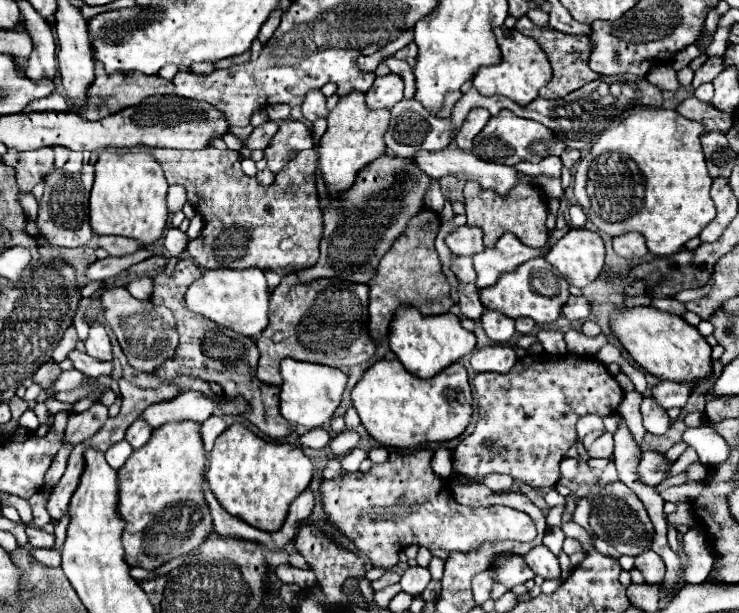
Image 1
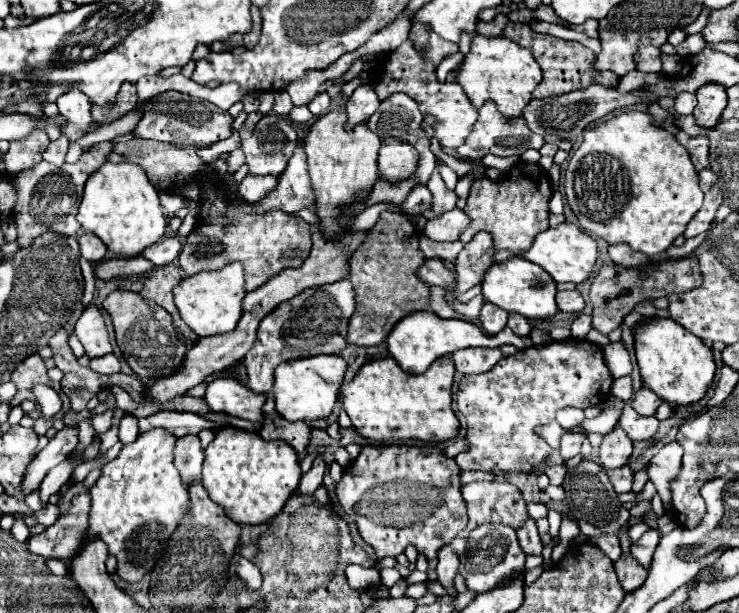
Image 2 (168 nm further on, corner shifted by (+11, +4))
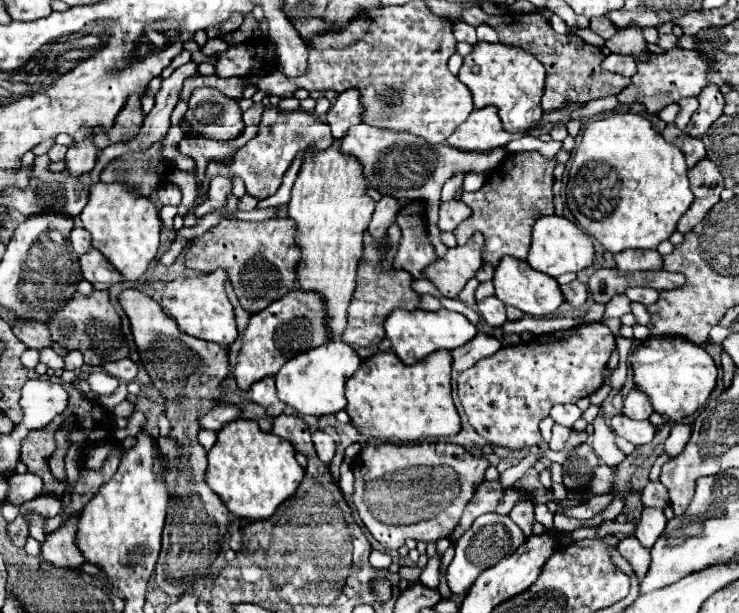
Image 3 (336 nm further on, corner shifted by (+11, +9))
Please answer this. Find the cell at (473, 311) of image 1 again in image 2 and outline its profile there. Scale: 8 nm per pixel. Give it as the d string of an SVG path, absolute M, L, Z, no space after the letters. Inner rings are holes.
M427 258L419 268L417 268L417 278L423 280L429 286L441 286L445 288L447 284L451 284L455 280L455 274L449 272L441 260L435 258Z

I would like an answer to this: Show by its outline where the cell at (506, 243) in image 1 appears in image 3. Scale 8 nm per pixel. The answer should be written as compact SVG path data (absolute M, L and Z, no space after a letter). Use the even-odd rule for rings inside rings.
M477 231L465 245L457 245L453 249L447 251L447 255L443 259L437 259L435 263L431 263L427 269L425 269L425 277L429 281L433 281L437 285L437 289L445 295L445 297L451 297L455 299L459 295L459 291L465 287L465 283L475 277L475 273L479 271L479 267L483 265L483 259L481 259L481 253L483 253L483 245L485 245L485 237Z

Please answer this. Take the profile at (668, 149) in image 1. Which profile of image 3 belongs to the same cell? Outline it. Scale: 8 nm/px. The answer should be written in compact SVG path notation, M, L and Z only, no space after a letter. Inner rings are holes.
M615 113L605 119L595 119L585 125L581 143L569 165L567 207L575 215L579 227L593 235L607 251L619 253L623 249L657 249L657 245L671 237L681 215L693 203L689 187L685 155L673 143L667 143L661 133L653 129L649 119L637 113Z

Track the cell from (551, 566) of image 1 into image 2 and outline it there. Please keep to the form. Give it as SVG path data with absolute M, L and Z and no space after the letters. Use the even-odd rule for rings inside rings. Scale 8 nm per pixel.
M527 518L527 522L517 530L517 538L519 538L519 544L525 554L541 554L543 544L541 544L533 518Z

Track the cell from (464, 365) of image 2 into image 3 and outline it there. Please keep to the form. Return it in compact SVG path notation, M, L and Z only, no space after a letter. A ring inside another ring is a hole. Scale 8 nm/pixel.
M477 333L469 343L457 347L451 351L453 355L453 369L455 371L465 371L469 367L473 367L477 361L495 355L499 349L503 347L503 343L497 337L485 335L485 333Z

